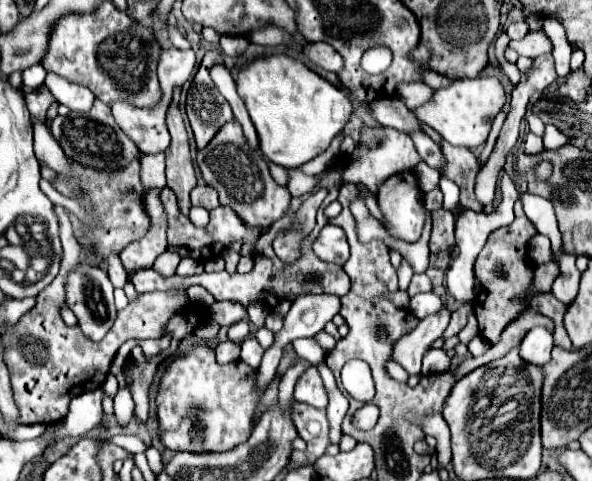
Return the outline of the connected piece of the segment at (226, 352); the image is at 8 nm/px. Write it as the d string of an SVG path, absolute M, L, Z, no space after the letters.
M223 341L215 347L215 355L217 355L217 361L219 363L231 363L231 361L237 361L239 359L239 353L241 353L241 347L233 341Z

